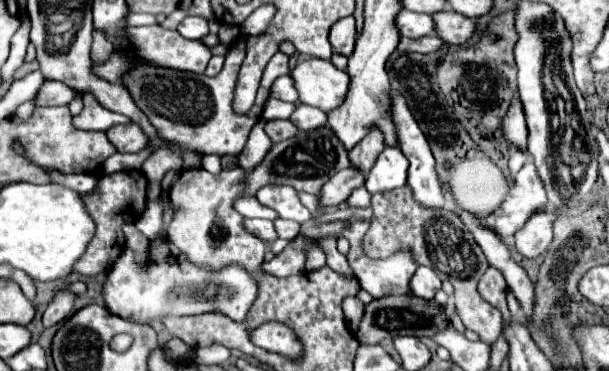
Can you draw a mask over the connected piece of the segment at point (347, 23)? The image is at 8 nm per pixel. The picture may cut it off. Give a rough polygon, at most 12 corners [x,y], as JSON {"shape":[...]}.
{"shape":[[354,16],[330,28],[334,52],[350,56],[356,44]]}

